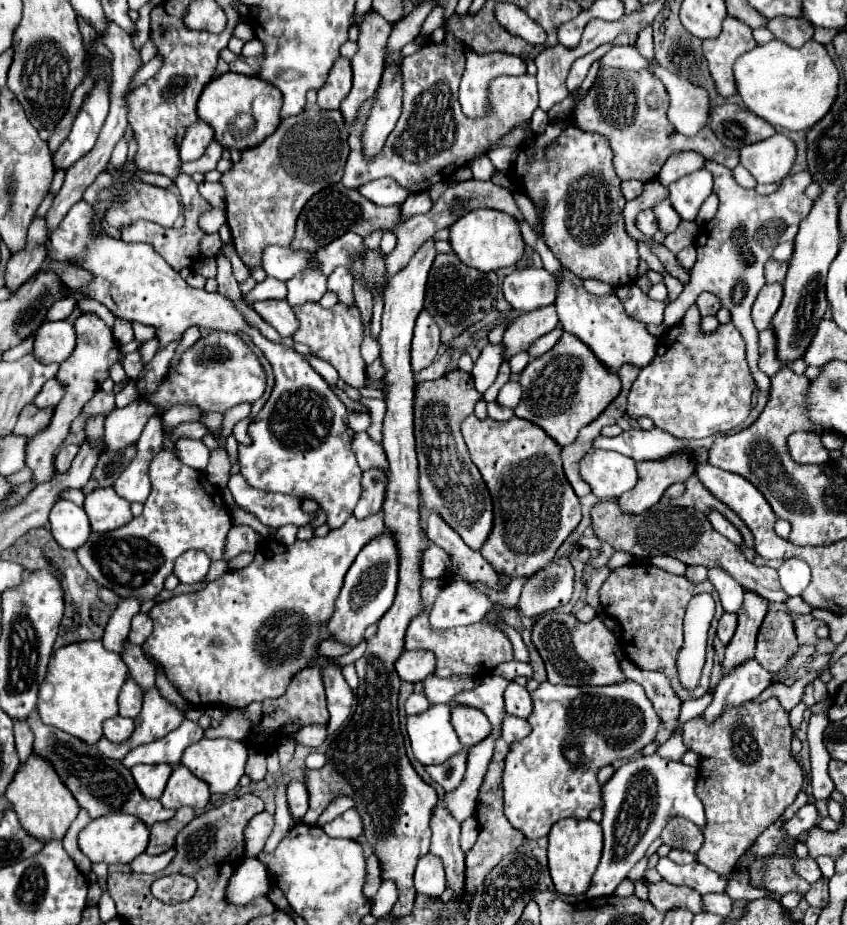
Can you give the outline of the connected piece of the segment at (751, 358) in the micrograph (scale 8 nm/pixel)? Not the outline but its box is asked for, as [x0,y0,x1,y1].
[664,161,812,391]

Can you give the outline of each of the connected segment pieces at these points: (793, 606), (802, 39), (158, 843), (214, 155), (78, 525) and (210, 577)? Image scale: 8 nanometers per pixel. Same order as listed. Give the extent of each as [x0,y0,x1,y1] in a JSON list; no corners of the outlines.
[[786,597,812,613],[766,17,814,47],[146,807,194,855],[180,139,222,173],[50,501,92,551],[205,561,228,582]]

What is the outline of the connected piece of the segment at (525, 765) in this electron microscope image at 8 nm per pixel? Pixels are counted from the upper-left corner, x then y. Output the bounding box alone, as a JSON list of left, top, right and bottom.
[502,681,660,839]

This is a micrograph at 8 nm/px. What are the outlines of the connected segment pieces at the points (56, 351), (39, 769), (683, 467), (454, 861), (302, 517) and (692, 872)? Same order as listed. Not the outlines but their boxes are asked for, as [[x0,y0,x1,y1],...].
[[34,321,76,363],[6,755,80,839],[618,455,696,515],[430,795,464,899],[230,473,314,527],[656,857,730,895]]

